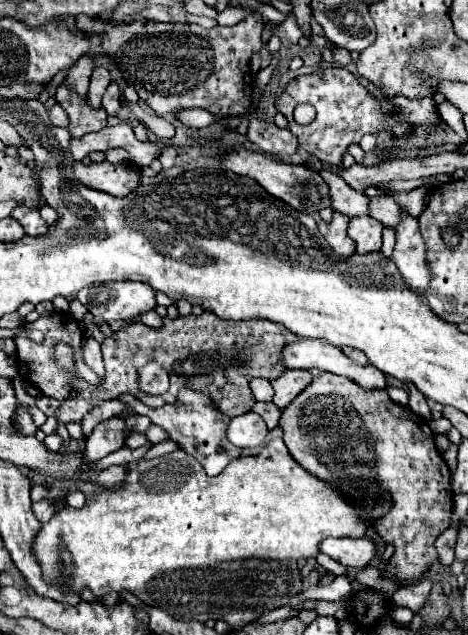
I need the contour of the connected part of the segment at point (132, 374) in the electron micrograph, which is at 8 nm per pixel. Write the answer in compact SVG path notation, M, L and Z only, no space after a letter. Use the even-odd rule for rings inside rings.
M211 311L177 319L165 317L163 327L159 329L135 321L127 329L117 331L115 337L105 337L101 345L105 361L105 381L99 385L89 385L83 379L73 379L73 389L77 393L63 399L57 407L57 423L69 425L71 421L81 421L95 405L117 399L123 393L141 399L149 407L163 407L167 403L175 403L181 389L193 389L209 395L213 405L229 417L243 415L251 411L255 403L249 381L253 377L277 379L285 371L285 367L277 363L277 351L281 351L281 347L293 339L297 337L277 323L269 323L265 319L233 323L217 319L217 315L213 315ZM149 361L159 363L171 377L171 387L163 397L147 395L139 389L139 367L147 365Z

